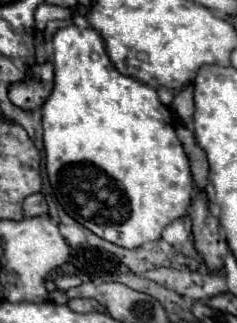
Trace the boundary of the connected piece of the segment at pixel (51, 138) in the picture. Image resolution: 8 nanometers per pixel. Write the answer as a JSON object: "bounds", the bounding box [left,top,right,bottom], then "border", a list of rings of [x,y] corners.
{"bounds":[41,24,193,248],"border":[[[75,24],[63,26],[57,30],[53,36],[53,66],[55,66],[55,86],[51,96],[45,100],[41,114],[43,114],[43,142],[45,142],[45,166],[47,166],[47,176],[49,182],[55,190],[55,196],[63,210],[77,220],[81,226],[97,234],[99,238],[113,242],[121,248],[139,248],[145,242],[155,242],[161,240],[161,232],[177,218],[183,218],[191,206],[191,196],[193,196],[193,178],[191,178],[191,160],[187,160],[187,152],[183,152],[183,144],[179,144],[177,132],[175,132],[175,122],[171,110],[161,104],[157,92],[135,78],[123,76],[117,72],[113,62],[109,60],[105,52],[103,38],[93,30],[93,28],[77,28]]]}

